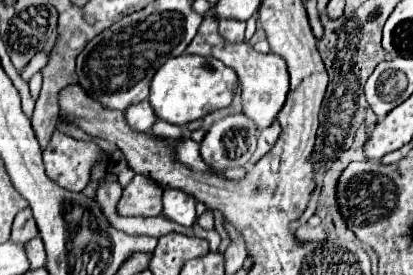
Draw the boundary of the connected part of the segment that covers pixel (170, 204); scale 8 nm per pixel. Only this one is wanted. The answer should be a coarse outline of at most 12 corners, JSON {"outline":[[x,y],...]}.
{"outline":[[164,189],[163,215],[184,227],[196,221],[196,199]]}

